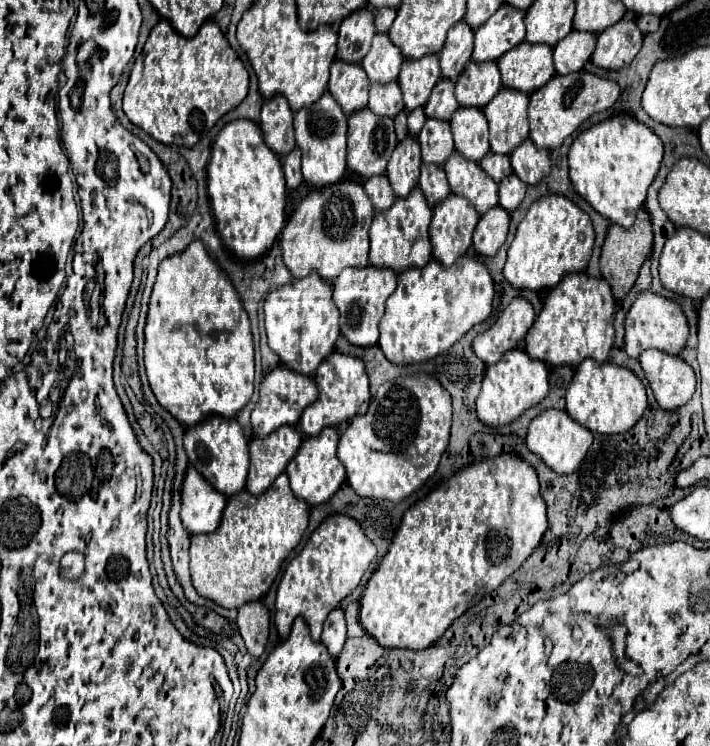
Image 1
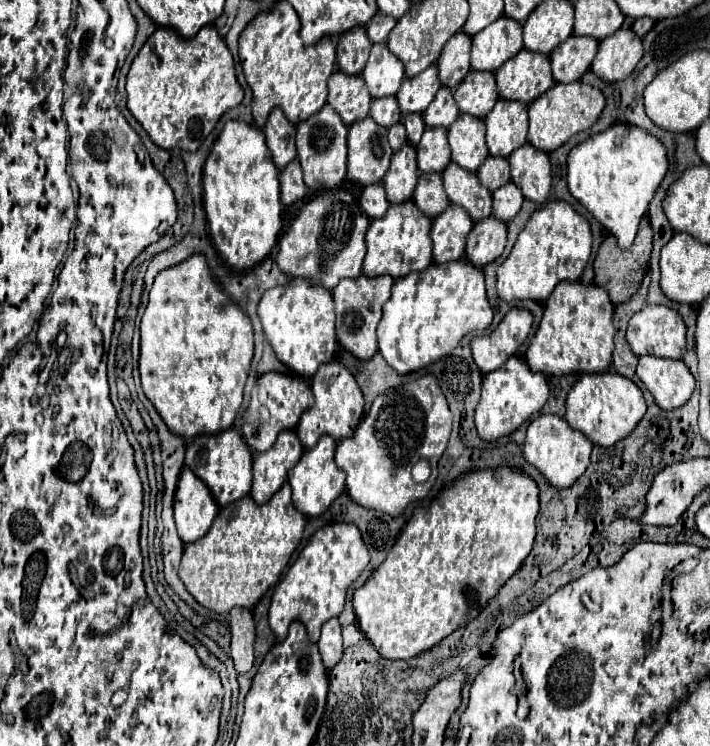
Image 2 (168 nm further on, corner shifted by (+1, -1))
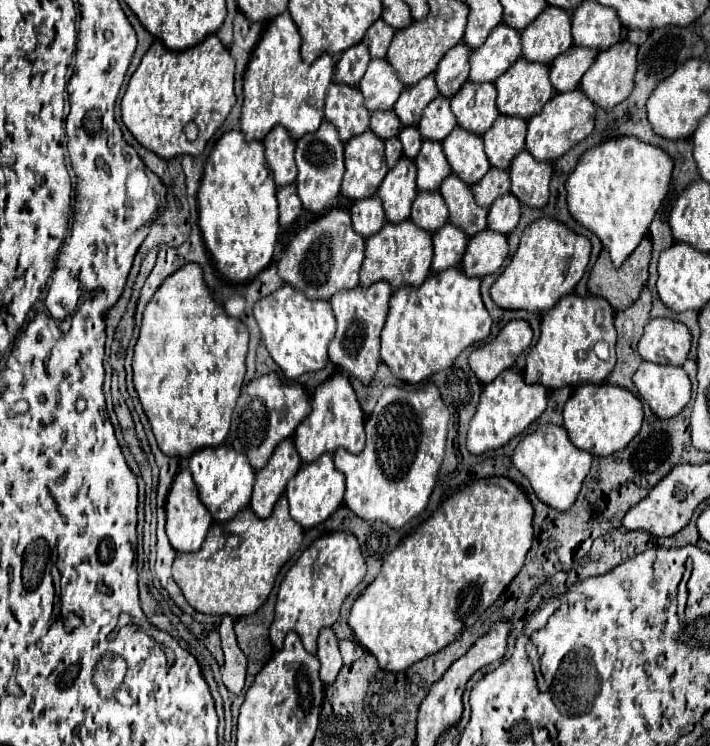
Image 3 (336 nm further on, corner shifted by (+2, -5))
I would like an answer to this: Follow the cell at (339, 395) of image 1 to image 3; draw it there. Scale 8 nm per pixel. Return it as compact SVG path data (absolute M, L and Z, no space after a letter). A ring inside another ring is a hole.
M341 373L331 375L327 381L317 385L311 397L311 415L295 429L293 443L303 459L303 463L315 461L323 453L333 453L339 447L345 447L351 453L361 453L365 445L365 431L363 431L363 411L359 407L357 395L349 383L349 379Z

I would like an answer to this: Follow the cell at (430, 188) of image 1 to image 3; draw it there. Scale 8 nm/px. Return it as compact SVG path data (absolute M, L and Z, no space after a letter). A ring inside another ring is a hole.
M419 191L417 193L413 201L411 217L409 217L417 227L433 233L447 221L447 217L449 217L449 211L439 191Z

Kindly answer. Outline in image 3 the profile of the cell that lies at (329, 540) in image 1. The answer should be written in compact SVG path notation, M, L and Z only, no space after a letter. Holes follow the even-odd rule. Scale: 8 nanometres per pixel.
M333 531L315 539L301 553L279 585L275 619L271 625L271 643L275 649L281 649L287 631L295 631L301 637L307 653L315 655L319 631L323 627L331 627L337 621L341 603L363 581L365 571L365 559L353 533Z

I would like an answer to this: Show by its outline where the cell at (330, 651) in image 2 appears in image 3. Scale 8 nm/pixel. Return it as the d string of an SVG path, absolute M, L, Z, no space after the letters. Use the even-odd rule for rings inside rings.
M327 627L319 633L317 659L321 661L321 669L319 669L321 681L333 683L343 663L341 663L341 653L339 653L339 647L337 647L337 637L335 637L331 627Z

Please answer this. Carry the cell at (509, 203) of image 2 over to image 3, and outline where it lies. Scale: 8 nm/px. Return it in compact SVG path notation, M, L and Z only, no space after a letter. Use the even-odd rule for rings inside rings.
M507 193L489 207L489 217L487 217L489 229L507 235L515 229L515 225L519 223L519 217L521 217L521 203L517 201L517 197Z

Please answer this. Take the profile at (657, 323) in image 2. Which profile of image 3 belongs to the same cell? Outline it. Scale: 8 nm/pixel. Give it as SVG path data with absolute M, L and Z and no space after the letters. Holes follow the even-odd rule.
M657 317L645 325L637 349L645 361L683 365L691 349L691 333L679 321Z

